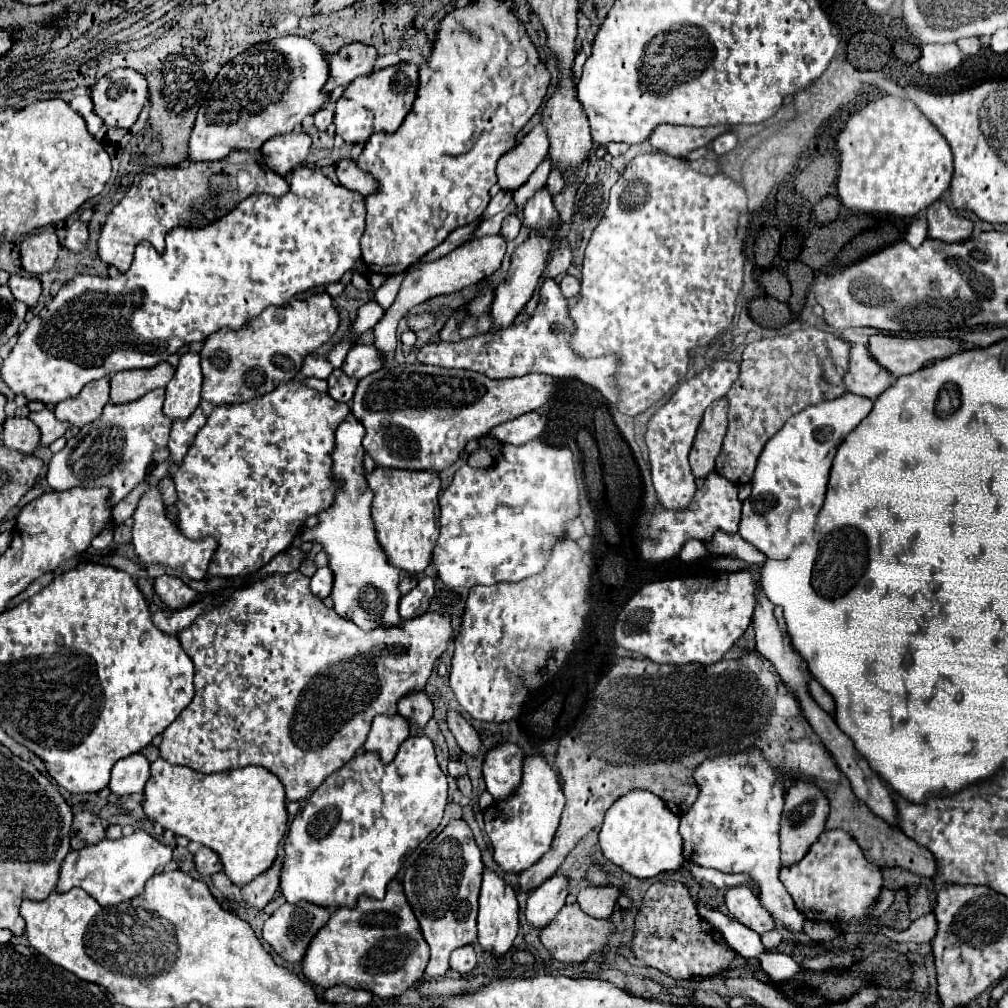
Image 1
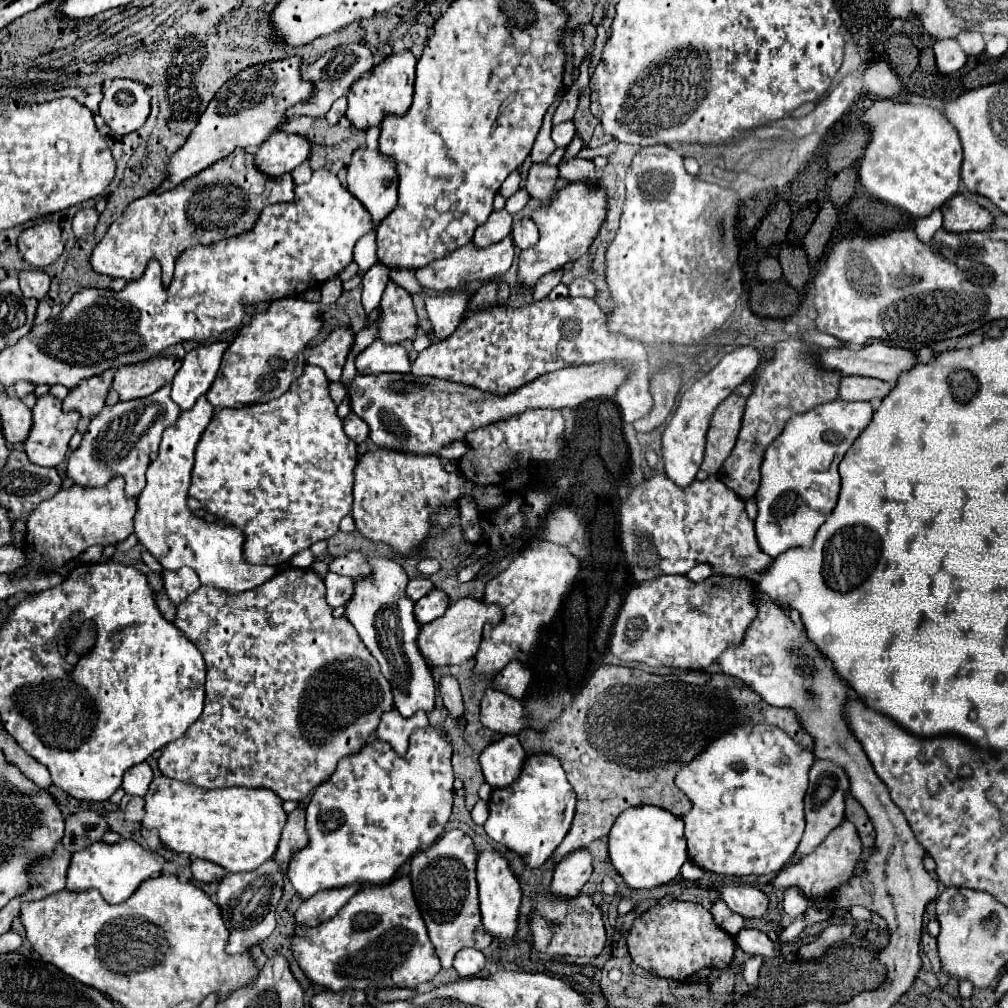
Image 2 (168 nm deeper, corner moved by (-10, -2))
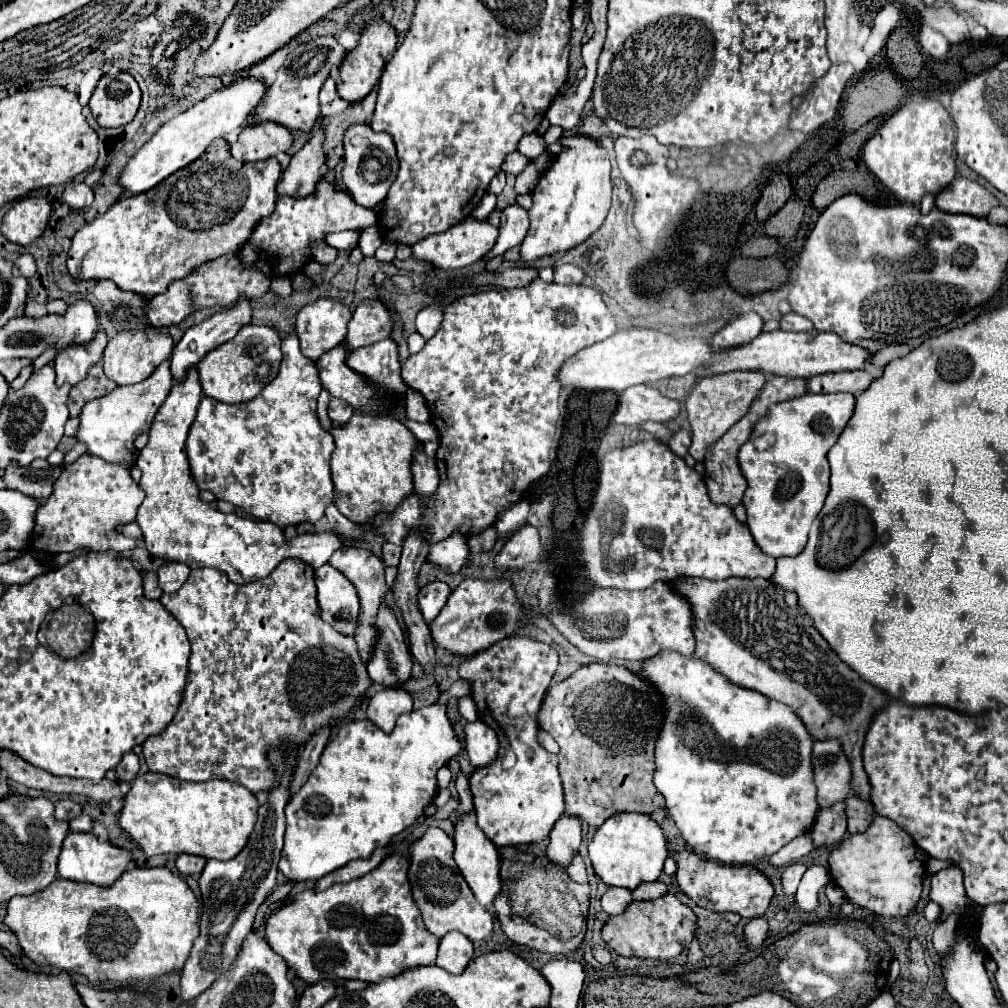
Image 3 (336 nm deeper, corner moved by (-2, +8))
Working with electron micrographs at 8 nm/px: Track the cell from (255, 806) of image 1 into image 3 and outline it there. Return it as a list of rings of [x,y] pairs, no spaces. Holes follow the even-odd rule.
[[[144,773],[132,781],[132,789],[124,797],[124,809],[120,815],[120,827],[146,851],[146,855],[162,855],[162,853],[190,853],[202,855],[206,859],[228,861],[234,859],[248,837],[254,831],[258,821],[258,799],[244,789],[242,785],[230,781],[182,781],[162,773]]]

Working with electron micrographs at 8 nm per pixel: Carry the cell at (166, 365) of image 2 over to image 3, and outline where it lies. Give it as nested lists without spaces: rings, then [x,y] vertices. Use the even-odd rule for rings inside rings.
[[[130,329],[120,331],[114,339],[108,341],[108,347],[104,351],[104,373],[108,379],[112,379],[116,385],[132,385],[148,379],[152,371],[170,357],[174,347],[174,341],[168,333],[156,331],[156,329]]]

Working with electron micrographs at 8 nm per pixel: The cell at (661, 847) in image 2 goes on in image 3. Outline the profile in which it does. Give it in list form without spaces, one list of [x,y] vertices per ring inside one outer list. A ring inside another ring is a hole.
[[[616,813],[608,817],[594,833],[588,845],[592,867],[596,875],[610,887],[636,889],[640,883],[656,881],[668,857],[668,837],[662,827],[644,813]]]

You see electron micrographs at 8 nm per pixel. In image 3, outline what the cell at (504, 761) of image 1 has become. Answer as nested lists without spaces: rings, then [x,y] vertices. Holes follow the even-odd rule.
[[[484,721],[466,723],[466,755],[474,767],[484,767],[494,761],[498,755],[500,743],[494,729],[490,729]]]

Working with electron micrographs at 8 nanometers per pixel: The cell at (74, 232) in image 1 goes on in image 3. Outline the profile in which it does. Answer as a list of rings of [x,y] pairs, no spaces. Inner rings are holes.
[[[70,183],[64,189],[64,201],[68,203],[70,209],[78,211],[78,209],[86,209],[92,205],[94,201],[94,193],[86,183]]]

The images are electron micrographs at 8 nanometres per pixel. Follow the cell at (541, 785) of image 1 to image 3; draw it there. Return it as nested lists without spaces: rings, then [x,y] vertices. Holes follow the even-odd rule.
[[[530,637],[502,639],[460,665],[460,677],[472,681],[472,695],[478,705],[480,719],[484,719],[486,725],[490,725],[496,731],[500,741],[498,759],[486,767],[478,767],[470,775],[470,789],[474,795],[474,811],[476,811],[478,827],[486,833],[486,837],[492,843],[502,847],[544,841],[548,833],[552,831],[554,823],[564,815],[564,793],[562,793],[562,781],[558,775],[558,757],[548,753],[536,741],[536,731],[538,731],[536,713],[552,681],[556,665],[558,665],[556,651]]]

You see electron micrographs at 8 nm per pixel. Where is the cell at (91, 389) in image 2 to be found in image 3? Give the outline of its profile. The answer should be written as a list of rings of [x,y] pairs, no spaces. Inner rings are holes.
[[[100,331],[100,337],[92,341],[92,345],[80,345],[76,349],[68,349],[68,353],[60,353],[60,357],[54,359],[56,369],[56,385],[78,385],[82,379],[86,379],[90,367],[102,359],[102,353],[106,349],[106,333]]]

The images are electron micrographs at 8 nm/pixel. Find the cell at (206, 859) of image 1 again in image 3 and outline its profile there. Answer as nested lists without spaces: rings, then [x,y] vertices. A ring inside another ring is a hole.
[[[178,855],[178,859],[176,859],[176,867],[182,875],[202,873],[204,865],[206,865],[206,859],[198,857],[198,855]]]

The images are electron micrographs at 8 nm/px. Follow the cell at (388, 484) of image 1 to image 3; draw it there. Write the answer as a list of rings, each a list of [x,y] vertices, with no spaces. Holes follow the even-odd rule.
[[[354,413],[352,421],[344,427],[332,429],[336,449],[332,453],[332,481],[336,485],[336,507],[342,515],[346,515],[354,523],[372,525],[376,515],[394,513],[405,497],[414,491],[412,479],[412,461],[418,447],[418,439],[414,433],[394,417],[364,417],[364,413]]]

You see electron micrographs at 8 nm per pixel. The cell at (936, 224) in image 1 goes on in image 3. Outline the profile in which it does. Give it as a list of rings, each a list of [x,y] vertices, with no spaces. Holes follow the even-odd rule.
[[[958,177],[946,189],[936,195],[936,207],[946,213],[966,213],[986,217],[990,207],[996,207],[998,199],[992,197],[978,183]]]

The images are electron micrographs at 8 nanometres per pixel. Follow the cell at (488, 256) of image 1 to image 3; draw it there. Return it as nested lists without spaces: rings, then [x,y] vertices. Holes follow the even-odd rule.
[[[468,217],[468,221],[460,221],[460,225],[456,225],[456,229],[448,229],[448,233],[426,237],[424,241],[412,245],[412,257],[418,261],[432,263],[438,269],[462,269],[482,259],[496,245],[496,239],[498,239],[498,227]]]

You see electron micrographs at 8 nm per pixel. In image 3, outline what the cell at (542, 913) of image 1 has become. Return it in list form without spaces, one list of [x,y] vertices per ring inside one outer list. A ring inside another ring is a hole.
[[[560,817],[550,833],[550,845],[546,849],[546,857],[562,867],[568,867],[578,853],[582,843],[582,827],[578,819]]]

